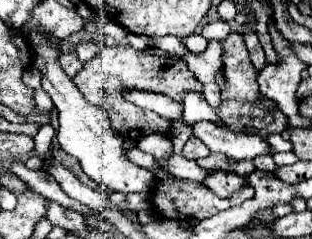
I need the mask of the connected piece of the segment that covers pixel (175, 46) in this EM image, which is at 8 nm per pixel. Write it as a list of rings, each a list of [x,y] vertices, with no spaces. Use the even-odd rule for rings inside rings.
[[[163,36],[159,38],[153,38],[154,46],[157,48],[163,48],[163,50],[169,50],[169,52],[177,52],[177,54],[185,54],[185,48],[181,46],[181,40],[175,38],[175,36]]]

